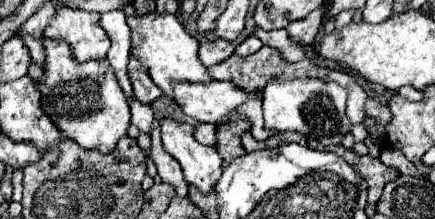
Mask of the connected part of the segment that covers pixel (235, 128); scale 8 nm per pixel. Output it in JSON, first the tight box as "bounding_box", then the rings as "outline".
{"bounding_box":[217,121,249,167],"outline":[[[237,121],[237,123],[225,123],[217,125],[217,151],[223,155],[223,167],[227,167],[233,159],[241,157],[245,153],[241,145],[241,133],[249,131],[249,121]]]}

